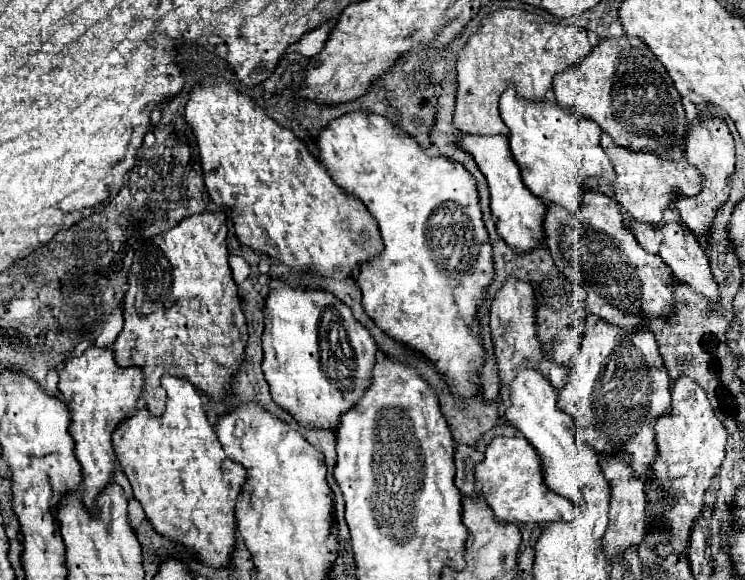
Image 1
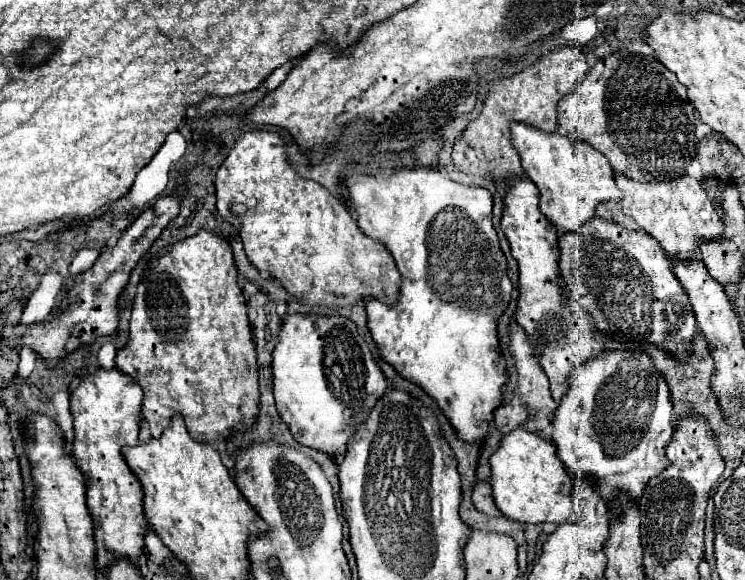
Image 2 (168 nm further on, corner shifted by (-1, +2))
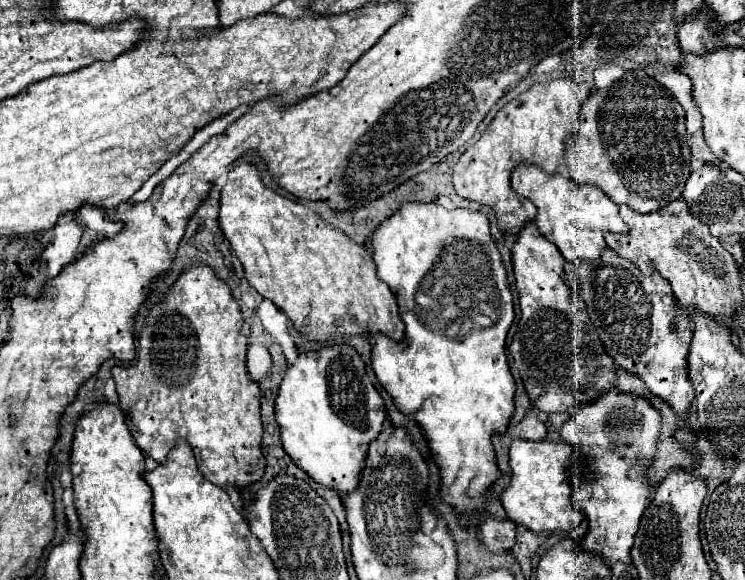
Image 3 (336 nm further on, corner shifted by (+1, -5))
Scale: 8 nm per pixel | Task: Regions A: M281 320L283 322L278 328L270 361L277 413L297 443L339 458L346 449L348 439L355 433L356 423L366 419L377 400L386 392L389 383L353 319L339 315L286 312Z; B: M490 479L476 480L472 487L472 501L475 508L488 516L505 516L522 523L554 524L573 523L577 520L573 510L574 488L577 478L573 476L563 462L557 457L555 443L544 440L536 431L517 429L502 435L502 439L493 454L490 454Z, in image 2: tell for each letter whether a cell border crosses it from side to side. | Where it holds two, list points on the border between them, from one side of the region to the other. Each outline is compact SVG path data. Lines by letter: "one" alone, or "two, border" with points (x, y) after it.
A: one
B: two, border (490, 479), (491, 497), (494, 505), (502, 515)

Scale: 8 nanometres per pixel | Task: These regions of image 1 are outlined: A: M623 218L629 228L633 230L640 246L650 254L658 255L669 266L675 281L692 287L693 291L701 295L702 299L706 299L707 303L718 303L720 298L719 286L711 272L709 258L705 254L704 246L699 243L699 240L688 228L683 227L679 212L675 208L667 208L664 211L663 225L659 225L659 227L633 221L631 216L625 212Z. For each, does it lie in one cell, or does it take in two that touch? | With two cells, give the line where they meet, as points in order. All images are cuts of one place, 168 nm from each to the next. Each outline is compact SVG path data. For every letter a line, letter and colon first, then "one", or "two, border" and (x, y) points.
A: one

